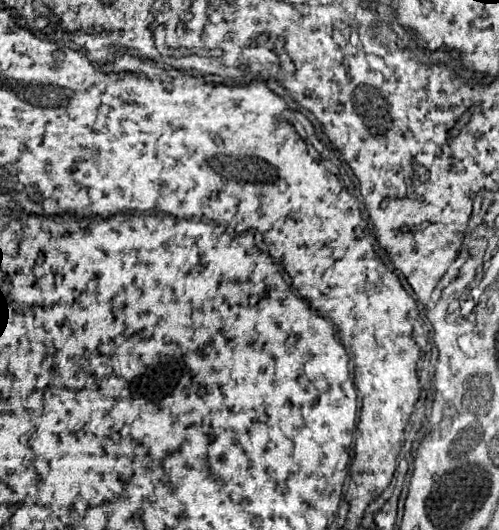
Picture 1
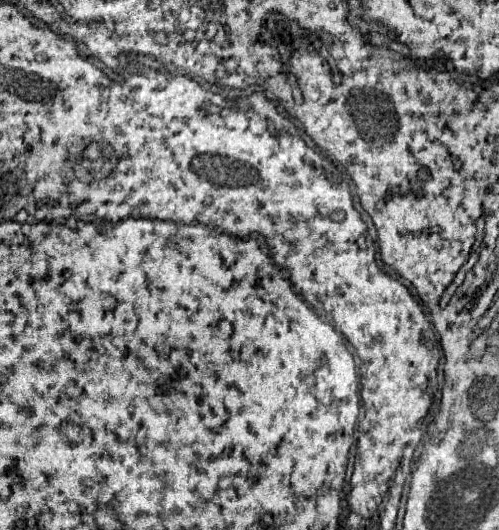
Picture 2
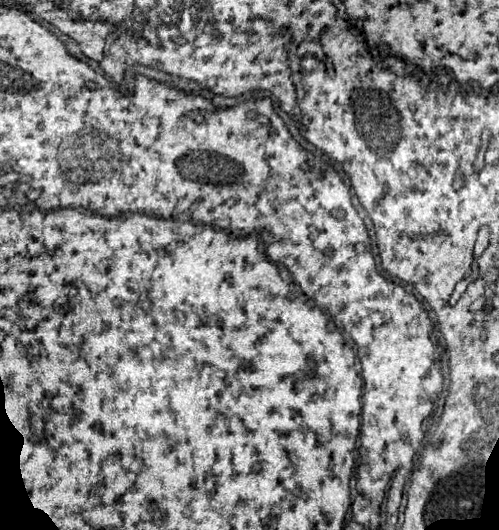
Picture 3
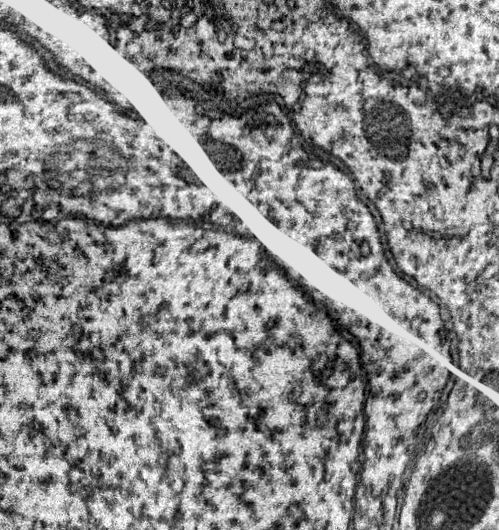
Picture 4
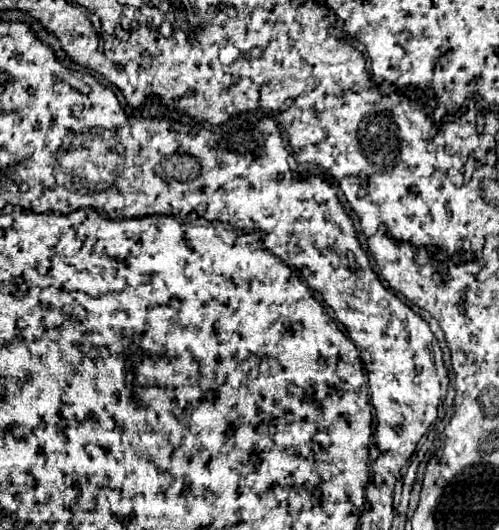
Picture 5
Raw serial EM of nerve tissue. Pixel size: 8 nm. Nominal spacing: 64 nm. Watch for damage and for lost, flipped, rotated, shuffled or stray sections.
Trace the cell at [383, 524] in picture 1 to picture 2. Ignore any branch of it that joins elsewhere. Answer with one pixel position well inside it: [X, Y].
[388, 521]

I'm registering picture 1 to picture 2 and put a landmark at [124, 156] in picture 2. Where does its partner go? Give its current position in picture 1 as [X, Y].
[122, 151]

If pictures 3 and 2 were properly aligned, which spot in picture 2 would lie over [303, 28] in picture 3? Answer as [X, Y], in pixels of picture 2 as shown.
[306, 34]

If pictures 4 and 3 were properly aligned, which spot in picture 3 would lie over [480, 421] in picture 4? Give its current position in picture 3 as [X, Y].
[485, 426]

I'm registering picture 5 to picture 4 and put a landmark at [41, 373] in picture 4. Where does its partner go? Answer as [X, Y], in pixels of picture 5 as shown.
[31, 357]

